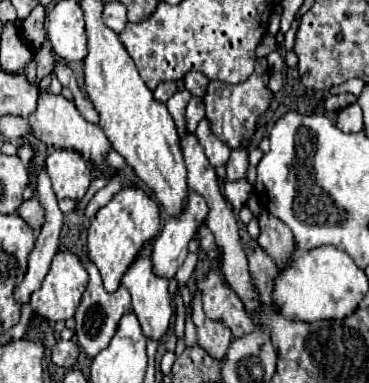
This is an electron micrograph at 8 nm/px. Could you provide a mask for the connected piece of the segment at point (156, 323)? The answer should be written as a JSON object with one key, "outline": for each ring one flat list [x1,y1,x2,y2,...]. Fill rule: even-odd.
{"outline":[[151,238,139,252,137,260,129,266,129,270,123,276,123,284,129,288,131,296,133,296,133,310,139,316,139,322,143,326,143,332,147,334,147,338,151,340,159,340,169,326,171,320,171,294,169,294,169,280,161,278,153,272,153,264,151,264,151,250,153,250,155,238]]}

